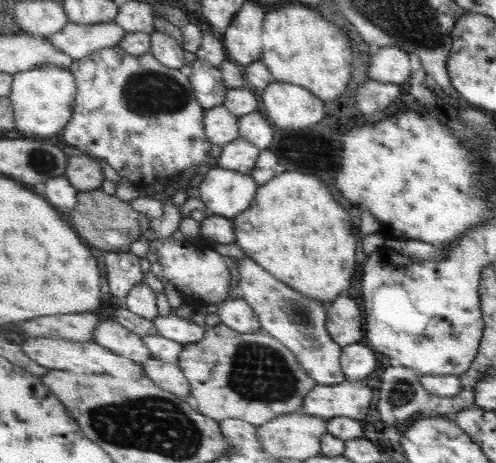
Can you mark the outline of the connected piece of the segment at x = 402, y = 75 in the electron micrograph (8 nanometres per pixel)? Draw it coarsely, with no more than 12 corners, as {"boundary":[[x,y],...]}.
{"boundary":[[379,45],[367,59],[367,79],[397,85],[409,77],[407,53]]}

